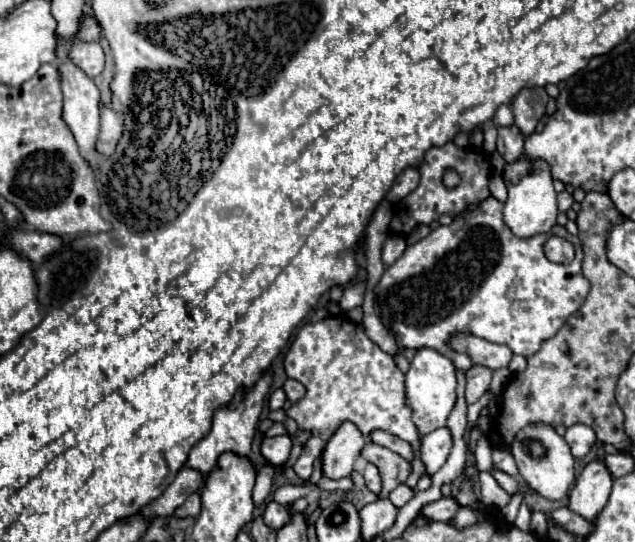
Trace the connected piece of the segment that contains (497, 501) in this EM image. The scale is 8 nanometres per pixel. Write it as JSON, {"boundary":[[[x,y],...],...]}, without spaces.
{"boundary":[[[479,472],[481,484],[480,502],[486,507],[503,508],[511,501],[511,496],[497,483],[495,478],[488,472]]]}

